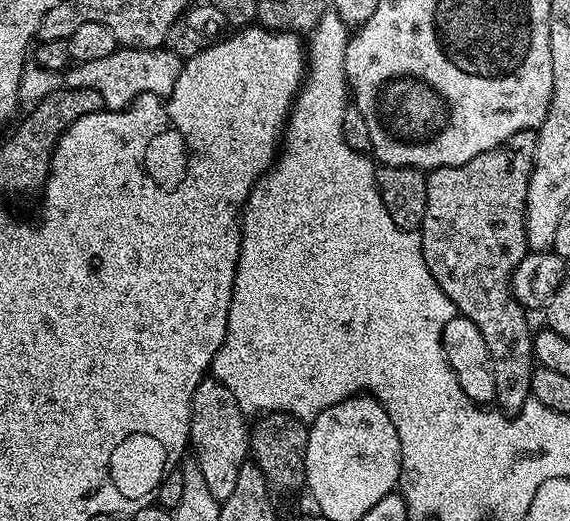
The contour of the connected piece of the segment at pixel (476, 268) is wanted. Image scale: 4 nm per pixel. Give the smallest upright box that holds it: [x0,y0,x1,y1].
[421,129,537,415]

